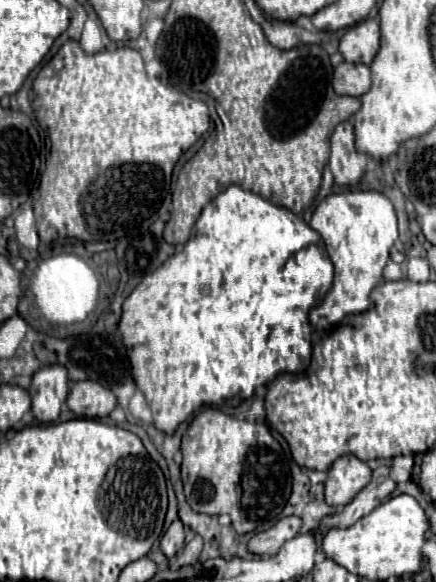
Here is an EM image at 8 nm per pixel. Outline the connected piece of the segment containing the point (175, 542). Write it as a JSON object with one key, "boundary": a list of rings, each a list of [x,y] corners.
{"boundary":[[[175,520],[175,522],[167,528],[167,532],[163,534],[159,548],[163,550],[163,554],[165,554],[167,558],[173,558],[173,556],[183,548],[183,544],[185,544],[183,524],[181,524],[181,520]]]}

